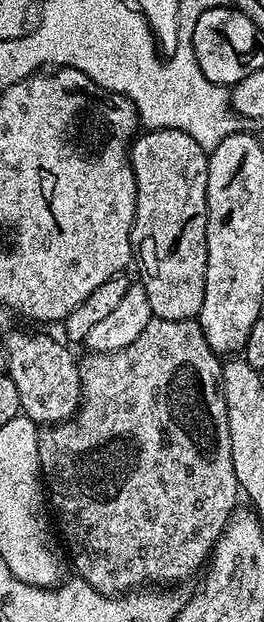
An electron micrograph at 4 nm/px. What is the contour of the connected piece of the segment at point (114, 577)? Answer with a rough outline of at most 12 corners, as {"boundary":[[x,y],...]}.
{"boundary":[[155,318],[37,438],[76,575],[185,580],[238,507],[222,361]]}

